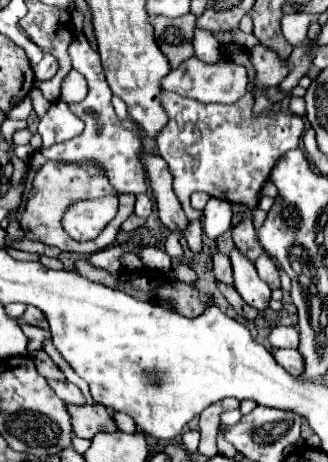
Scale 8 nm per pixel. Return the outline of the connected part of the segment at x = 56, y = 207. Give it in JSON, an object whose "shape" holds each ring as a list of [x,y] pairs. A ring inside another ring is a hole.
{"shape":[[[48,161],[34,177],[32,181],[32,191],[28,193],[28,201],[26,201],[26,207],[24,207],[24,213],[22,213],[22,219],[20,219],[20,227],[24,229],[26,237],[32,239],[32,241],[40,241],[40,243],[46,243],[46,245],[54,245],[58,247],[60,251],[66,251],[66,253],[78,253],[78,255],[92,255],[96,251],[102,251],[106,249],[110,243],[114,243],[116,239],[116,233],[120,229],[120,225],[128,219],[128,215],[134,211],[134,197],[124,197],[120,199],[120,207],[118,207],[118,215],[104,227],[104,231],[96,237],[96,239],[90,239],[86,243],[80,243],[80,241],[74,241],[72,237],[68,237],[60,225],[60,219],[66,211],[66,207],[74,201],[74,199],[90,199],[90,197],[96,197],[96,195],[112,195],[114,189],[112,185],[108,183],[108,177],[92,167],[92,165],[72,165],[72,163],[54,163],[54,161]]]}

